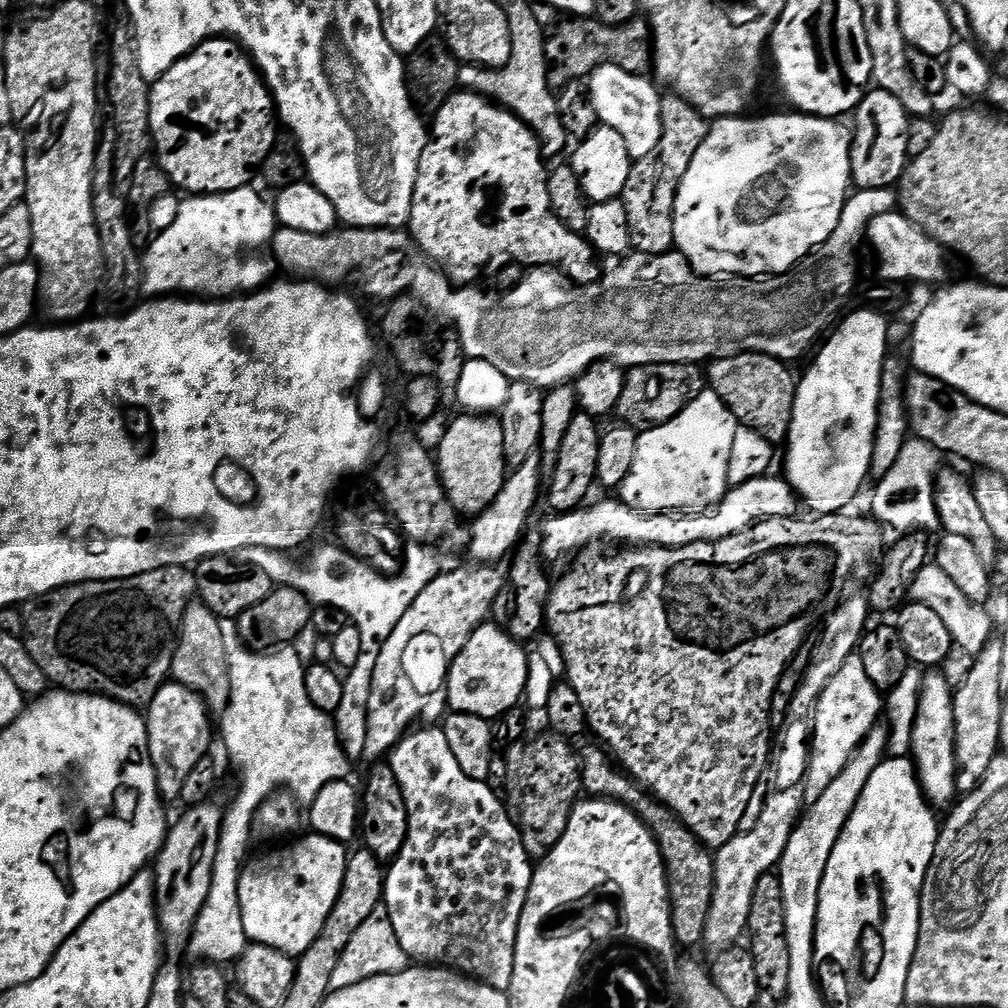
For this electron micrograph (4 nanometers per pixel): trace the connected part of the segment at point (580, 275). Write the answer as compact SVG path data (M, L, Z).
M457 90L449 96L448 101L441 108L435 109L436 125L431 125L430 139L418 166L418 178L414 186L414 198L412 199L412 213L407 222L412 239L419 246L420 251L437 265L441 272L457 286L472 286L477 283L480 271L491 262L495 256L509 256L509 261L515 262L521 266L534 268L551 268L559 270L573 284L588 284L591 280L597 279L598 267L596 268L597 253L591 244L579 232L571 232L564 223L562 223L554 214L550 206L550 190L548 189L549 169L544 168L545 157L542 155L540 141L536 133L531 132L527 126L520 121L508 109L500 107L499 104L482 96L478 92L469 92L467 90Z

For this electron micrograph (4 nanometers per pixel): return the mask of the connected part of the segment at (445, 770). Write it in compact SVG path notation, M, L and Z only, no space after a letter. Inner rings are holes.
M422 726L411 731L399 744L393 748L388 763L398 778L398 786L402 786L402 798L406 798L406 814L408 815L408 833L402 850L391 861L384 877L383 907L390 914L390 922L394 922L394 934L398 934L398 942L402 942L402 950L416 962L423 962L428 966L443 966L455 970L469 978L475 978L481 984L489 984L491 988L506 990L512 985L514 978L514 950L518 938L518 922L522 918L522 910L526 906L526 894L530 890L533 861L526 854L526 846L522 846L520 829L508 817L508 810L503 799L500 800L492 793L491 783L475 780L462 774L462 766L450 754L450 742L446 742L446 734L440 726ZM424 864L432 872L424 872Z

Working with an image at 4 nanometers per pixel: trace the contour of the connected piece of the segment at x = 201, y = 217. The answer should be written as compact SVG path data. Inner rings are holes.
M255 187L239 188L238 190L230 190L229 192L217 192L214 196L205 196L203 194L192 194L187 198L181 199L178 206L178 218L174 218L171 226L166 226L166 230L155 233L151 238L152 245L142 252L142 275L140 278L140 292L148 298L172 298L177 294L187 294L192 298L235 298L241 294L255 292L269 283L270 277L264 268L248 268L248 264L244 261L244 252L248 252L251 248L260 248L271 245L272 237L278 231L278 221L271 203L268 204L255 192Z

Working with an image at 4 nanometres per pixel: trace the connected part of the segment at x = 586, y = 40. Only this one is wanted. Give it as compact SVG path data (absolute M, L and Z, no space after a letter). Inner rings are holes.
M564 18L547 33L544 42L544 53L548 63L548 85L554 90L565 88L575 80L591 77L597 68L607 64L617 64L622 70L633 72L636 76L644 76L653 67L652 30L644 18L637 18L625 24L603 24L595 18Z

